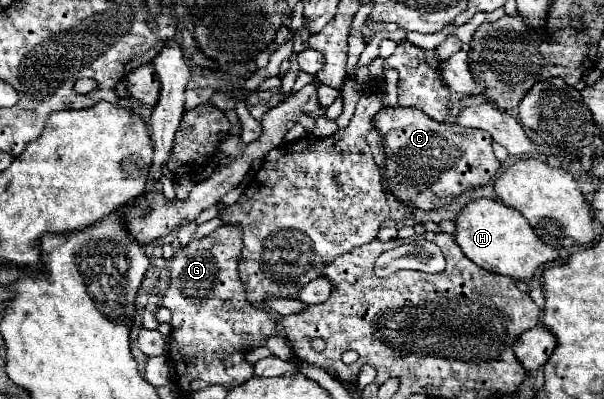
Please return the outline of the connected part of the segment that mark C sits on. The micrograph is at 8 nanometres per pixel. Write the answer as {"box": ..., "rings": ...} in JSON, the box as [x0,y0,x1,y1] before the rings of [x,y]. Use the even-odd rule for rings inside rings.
{"box":[373,107,501,209],"rings":[[[383,107],[373,115],[373,127],[383,139],[383,191],[411,209],[441,209],[461,193],[489,185],[501,169],[487,131],[437,123],[417,107]]]}

